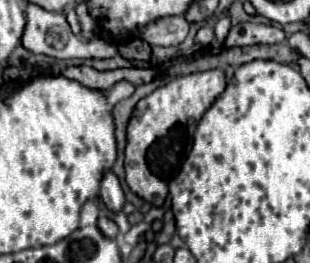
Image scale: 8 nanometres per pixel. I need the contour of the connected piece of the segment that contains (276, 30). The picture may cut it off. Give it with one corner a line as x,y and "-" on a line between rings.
240,23
230,29
224,39
224,47
244,47
256,43
282,43
286,33
276,25
256,25
256,23

